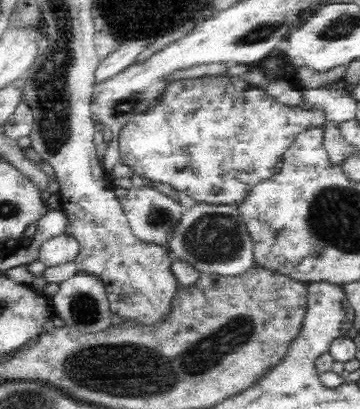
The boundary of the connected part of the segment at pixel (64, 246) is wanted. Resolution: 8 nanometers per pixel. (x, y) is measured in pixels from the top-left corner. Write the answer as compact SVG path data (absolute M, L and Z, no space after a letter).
M64 233L47 239L40 246L37 260L40 261L44 267L55 267L68 261L75 261L78 252L78 242Z

